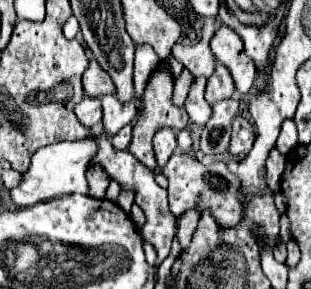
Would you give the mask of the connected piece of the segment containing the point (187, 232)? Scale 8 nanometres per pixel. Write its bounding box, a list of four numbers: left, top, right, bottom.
[178,210,200,248]

